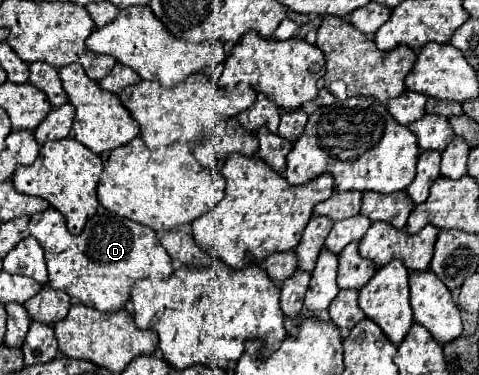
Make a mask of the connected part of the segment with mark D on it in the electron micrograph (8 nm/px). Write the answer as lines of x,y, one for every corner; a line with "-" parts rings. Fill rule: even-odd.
48,208
30,218
28,224
32,236
42,244
46,264
48,264
48,284
52,288
66,290
76,302
92,306
102,312
116,312
126,306
130,298
130,286
138,278
158,278
164,280
172,274
172,258
164,252
156,232
136,224
134,220
124,220
108,210
98,210
84,226
84,232
74,236
66,228
64,216

